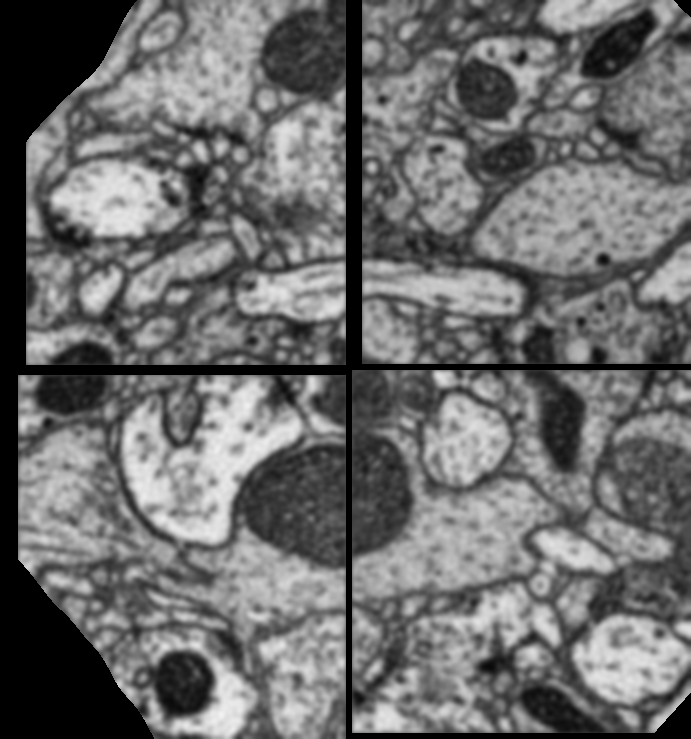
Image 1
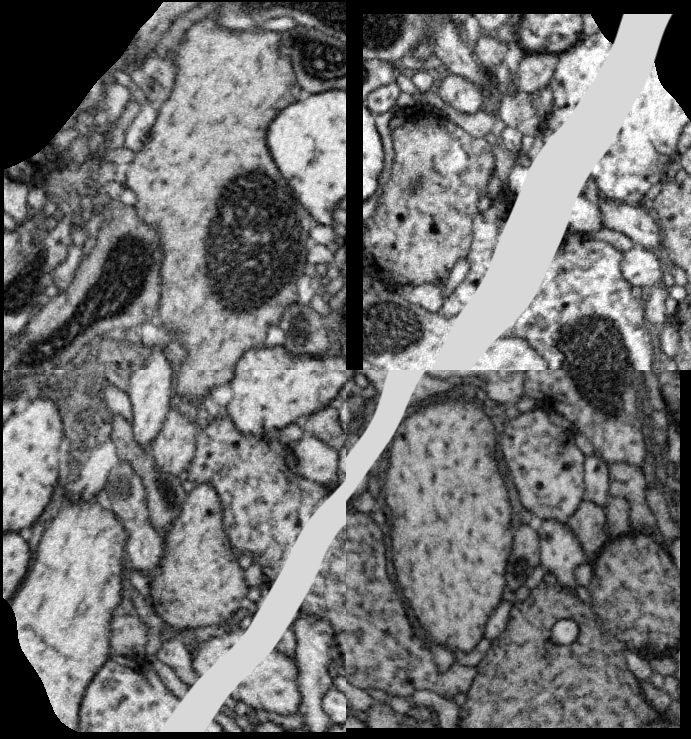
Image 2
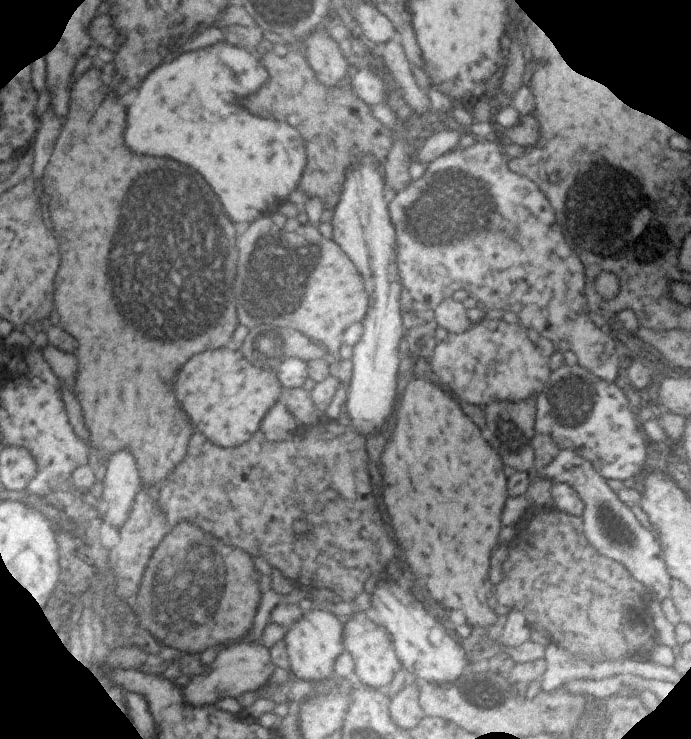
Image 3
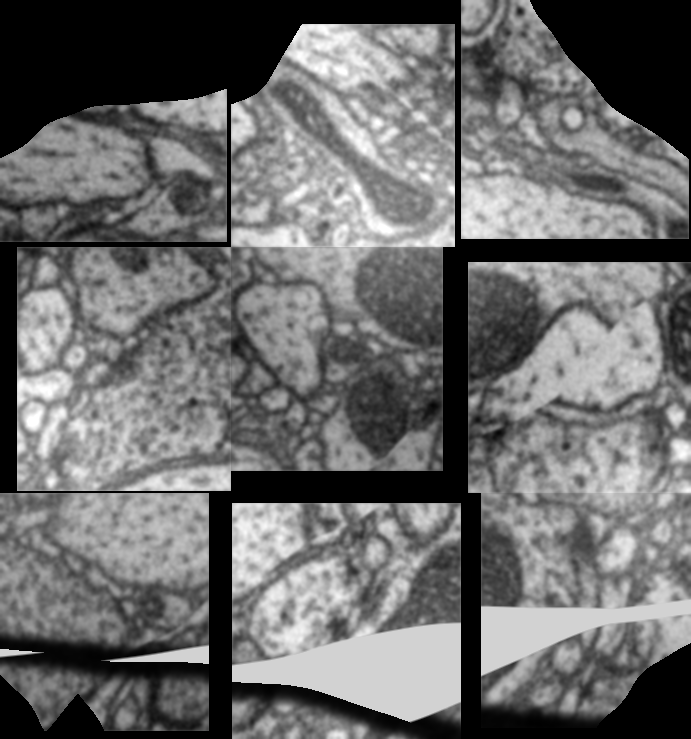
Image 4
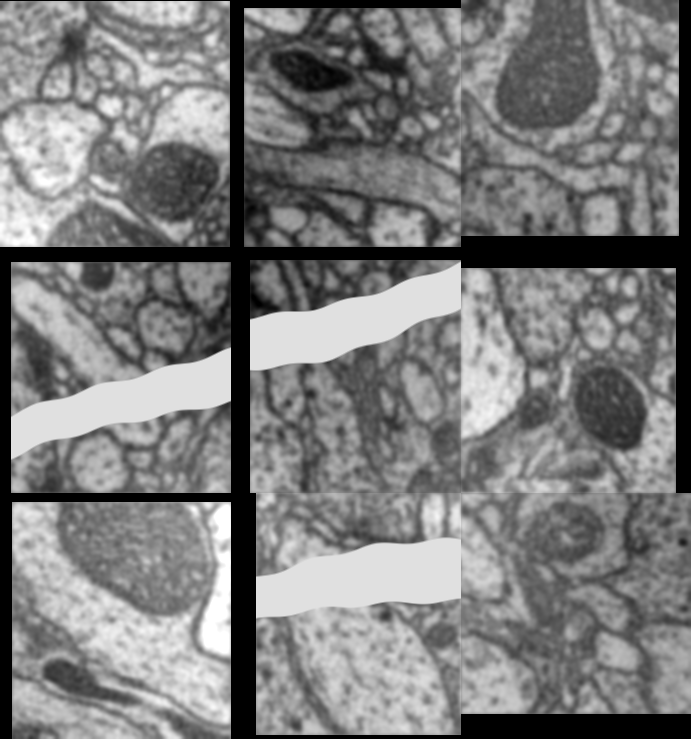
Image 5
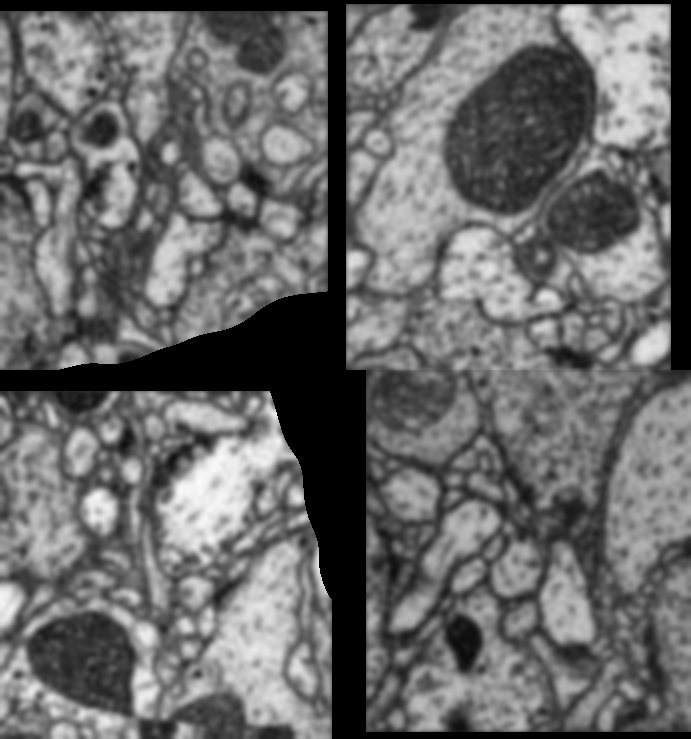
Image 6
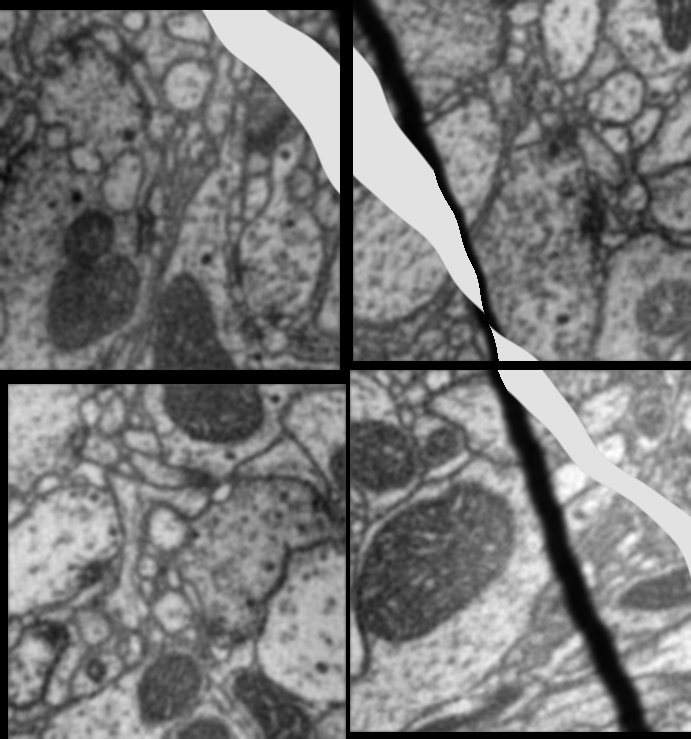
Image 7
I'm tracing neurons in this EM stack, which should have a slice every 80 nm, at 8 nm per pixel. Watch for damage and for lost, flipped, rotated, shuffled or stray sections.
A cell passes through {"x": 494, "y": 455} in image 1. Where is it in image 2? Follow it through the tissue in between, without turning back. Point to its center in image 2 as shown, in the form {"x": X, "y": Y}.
{"x": 273, "y": 382}

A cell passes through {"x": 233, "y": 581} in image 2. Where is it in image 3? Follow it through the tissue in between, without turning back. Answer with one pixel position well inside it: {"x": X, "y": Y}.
{"x": 197, "y": 592}

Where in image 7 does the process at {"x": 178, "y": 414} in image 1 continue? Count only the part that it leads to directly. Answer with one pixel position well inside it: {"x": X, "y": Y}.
{"x": 252, "y": 534}

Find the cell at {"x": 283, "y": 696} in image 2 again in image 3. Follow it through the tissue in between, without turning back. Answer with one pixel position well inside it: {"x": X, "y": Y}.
{"x": 239, "y": 669}

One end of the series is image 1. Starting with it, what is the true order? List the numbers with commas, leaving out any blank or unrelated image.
1, 3, 6, 5, 7, 4, 2

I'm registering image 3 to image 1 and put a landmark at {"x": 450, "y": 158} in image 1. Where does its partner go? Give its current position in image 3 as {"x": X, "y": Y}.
{"x": 503, "y": 371}

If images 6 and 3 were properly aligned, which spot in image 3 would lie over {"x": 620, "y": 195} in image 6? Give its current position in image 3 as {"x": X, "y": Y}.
{"x": 291, "y": 238}

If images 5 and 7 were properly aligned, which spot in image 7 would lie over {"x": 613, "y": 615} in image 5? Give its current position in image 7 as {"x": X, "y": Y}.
{"x": 614, "y": 409}

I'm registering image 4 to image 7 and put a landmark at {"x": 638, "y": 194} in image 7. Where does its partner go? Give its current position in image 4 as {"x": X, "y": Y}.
{"x": 59, "y": 353}

